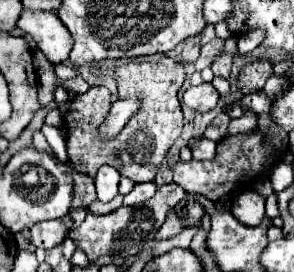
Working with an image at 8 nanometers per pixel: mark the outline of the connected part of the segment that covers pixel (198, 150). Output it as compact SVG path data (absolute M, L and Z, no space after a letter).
M200 138L192 146L192 156L194 156L194 160L212 160L216 156L216 142L212 142L208 138Z

